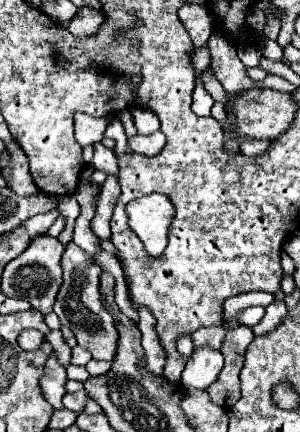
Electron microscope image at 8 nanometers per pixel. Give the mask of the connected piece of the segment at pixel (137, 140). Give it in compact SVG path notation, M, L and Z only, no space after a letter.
M155 132L149 136L135 135L128 139L130 148L143 156L155 156L163 150L165 146L165 134L163 132Z

